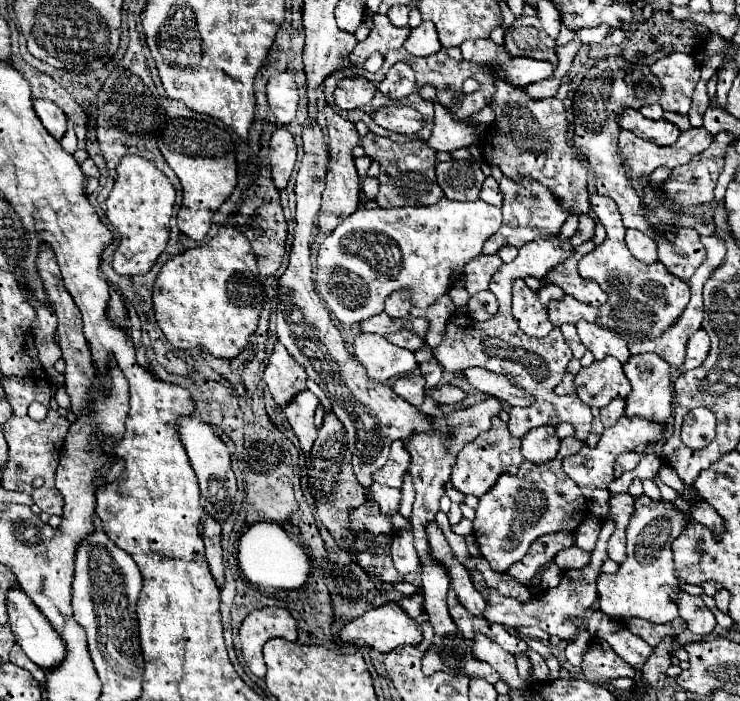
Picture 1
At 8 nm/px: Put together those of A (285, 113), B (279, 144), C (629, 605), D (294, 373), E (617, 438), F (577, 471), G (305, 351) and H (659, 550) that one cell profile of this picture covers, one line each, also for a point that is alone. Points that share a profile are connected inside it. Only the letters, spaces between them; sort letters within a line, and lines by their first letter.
A
B
C H
D
E F
G

